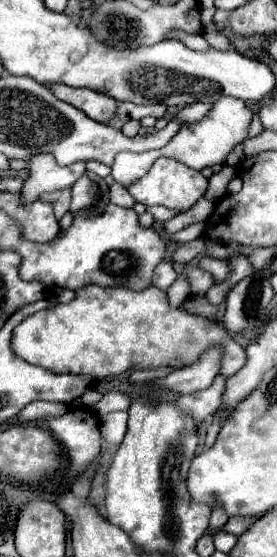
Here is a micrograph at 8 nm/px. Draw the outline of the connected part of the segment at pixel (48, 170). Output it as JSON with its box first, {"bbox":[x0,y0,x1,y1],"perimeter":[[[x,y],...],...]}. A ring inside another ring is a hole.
{"bbox":[21,154,85,200],"perimeter":[[[37,154],[29,160],[31,176],[25,180],[21,190],[23,200],[37,200],[43,192],[55,192],[63,188],[71,188],[83,174],[85,162],[75,162],[71,166],[59,166],[55,156],[51,154]]]}

